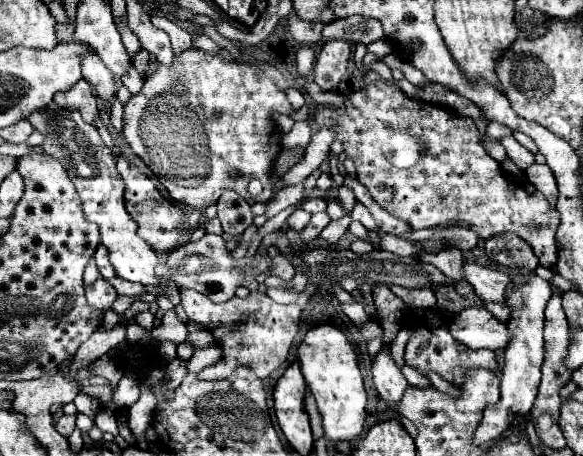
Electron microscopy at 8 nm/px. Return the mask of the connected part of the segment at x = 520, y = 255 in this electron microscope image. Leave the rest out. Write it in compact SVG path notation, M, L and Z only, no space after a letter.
M502 233L496 237L490 237L488 241L484 241L484 249L486 255L494 261L500 263L504 267L512 267L516 269L518 265L534 271L538 265L538 257L534 255L532 247L520 239L518 235L512 233Z

